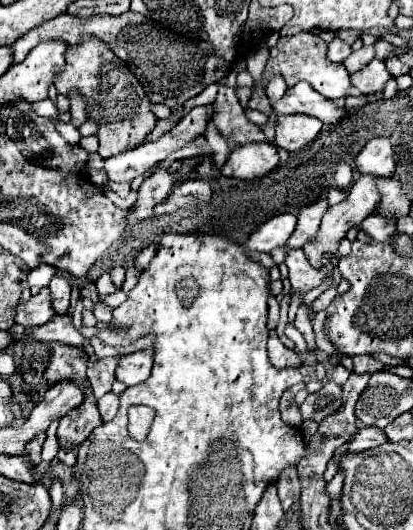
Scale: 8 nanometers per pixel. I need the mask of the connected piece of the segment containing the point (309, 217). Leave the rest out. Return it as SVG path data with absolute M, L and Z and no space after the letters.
M320 194L316 202L304 206L296 216L298 222L296 222L296 230L292 232L292 238L288 238L288 248L302 248L308 238L314 238L326 210L328 210L326 194Z

